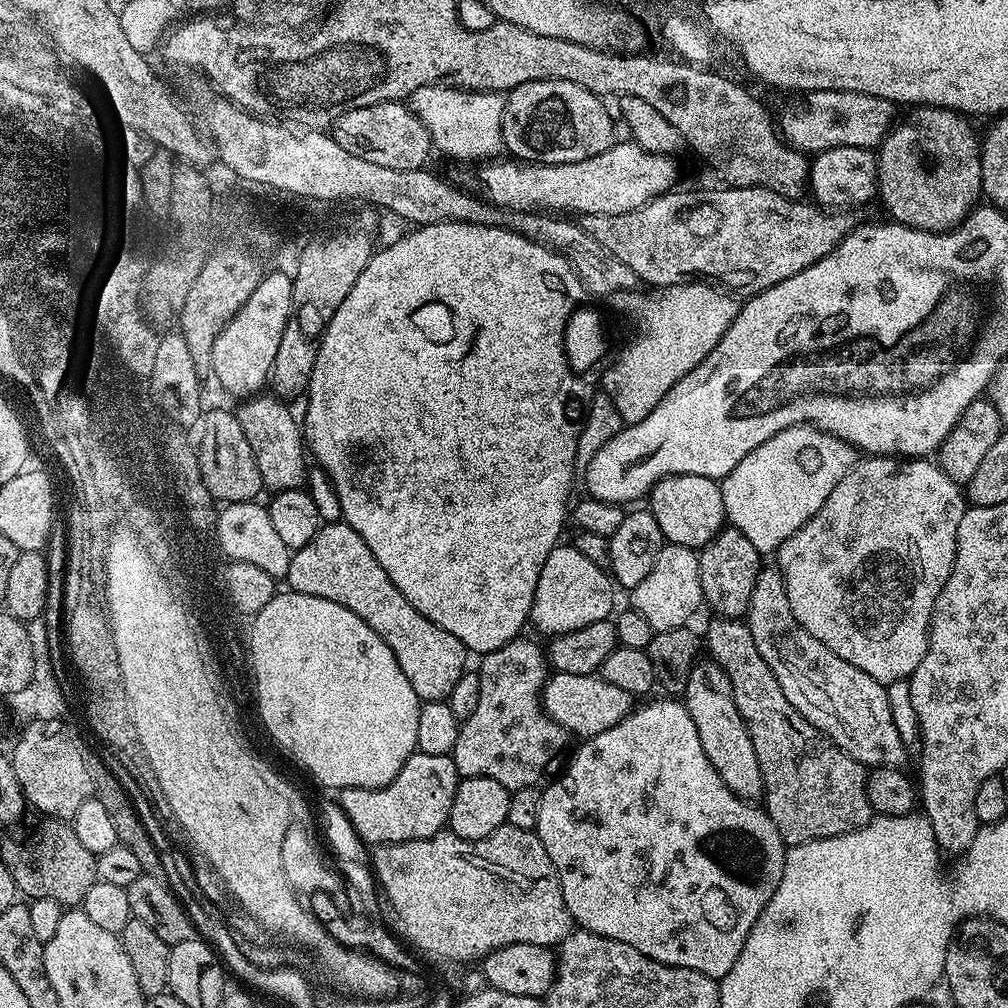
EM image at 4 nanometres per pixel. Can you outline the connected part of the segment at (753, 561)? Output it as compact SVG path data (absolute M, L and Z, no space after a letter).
M731 526L720 529L720 533L698 552L698 578L702 578L702 594L704 604L712 607L717 617L740 618L747 613L750 606L750 594L754 594L754 582L762 567L762 554L750 543L750 538L742 534L742 530Z

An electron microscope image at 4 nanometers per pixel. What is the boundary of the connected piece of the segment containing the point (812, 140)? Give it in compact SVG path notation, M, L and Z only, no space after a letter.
M809 92L778 116L778 131L784 143L805 154L825 152L838 146L879 149L897 119L897 105L874 94L857 92Z

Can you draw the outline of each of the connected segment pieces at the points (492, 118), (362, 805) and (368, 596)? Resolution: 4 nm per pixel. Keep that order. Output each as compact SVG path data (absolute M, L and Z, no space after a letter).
M439 84L420 88L410 98L410 107L432 136L435 151L460 160L487 162L505 151L502 134L505 97L498 92L469 92L466 88L442 88Z
M417 750L389 784L381 788L339 789L338 803L358 838L368 846L410 842L445 831L457 783L456 763L451 755L439 756Z
M343 522L324 524L318 530L318 534L314 534L314 538L306 542L306 546L295 549L286 583L293 592L338 602L338 606L346 606L346 610L358 614L358 618L362 618L366 626L370 626L370 630L374 630L374 634L378 634L378 638L382 638L382 642L390 646L398 666L402 666L402 674L406 674L406 682L414 686L414 694L418 694L421 701L447 700L450 690L454 690L458 678L462 678L462 674L469 667L470 653L464 644L458 642L458 638L454 638L450 630L442 630L442 626L430 622L430 618L418 614L418 610L414 610L414 606L406 602L402 590L398 590L398 586L390 582L390 574L386 574L378 558L370 554L370 546L362 542L362 538L349 524Z

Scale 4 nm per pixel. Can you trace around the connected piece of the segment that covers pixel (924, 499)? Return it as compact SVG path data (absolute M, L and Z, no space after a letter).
M869 456L861 458L856 466L830 490L830 498L822 502L822 510L806 522L774 553L775 567L779 568L786 582L786 598L790 598L790 610L794 610L794 618L810 635L818 638L822 646L834 650L838 658L846 658L850 666L858 666L862 674L870 674L882 685L893 684L899 680L908 680L912 671L922 662L928 649L928 627L932 624L932 611L938 602L938 594L942 594L942 586L946 586L946 578L950 578L950 570L956 557L956 535L958 522L962 522L962 514L966 507L966 496L961 485L953 480L940 468L939 463L928 458L897 458L896 456Z

